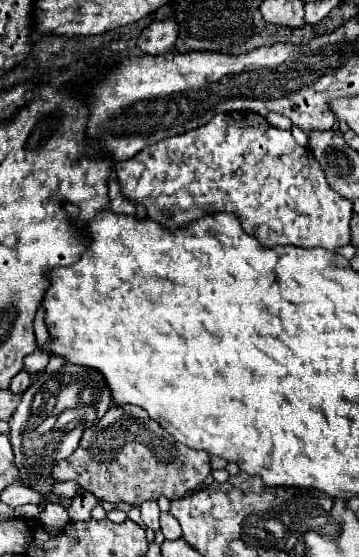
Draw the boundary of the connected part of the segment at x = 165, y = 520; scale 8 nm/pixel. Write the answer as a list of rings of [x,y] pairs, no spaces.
[[[170,512],[160,514],[160,530],[166,536],[166,540],[178,540],[180,538],[180,524],[170,516]]]

